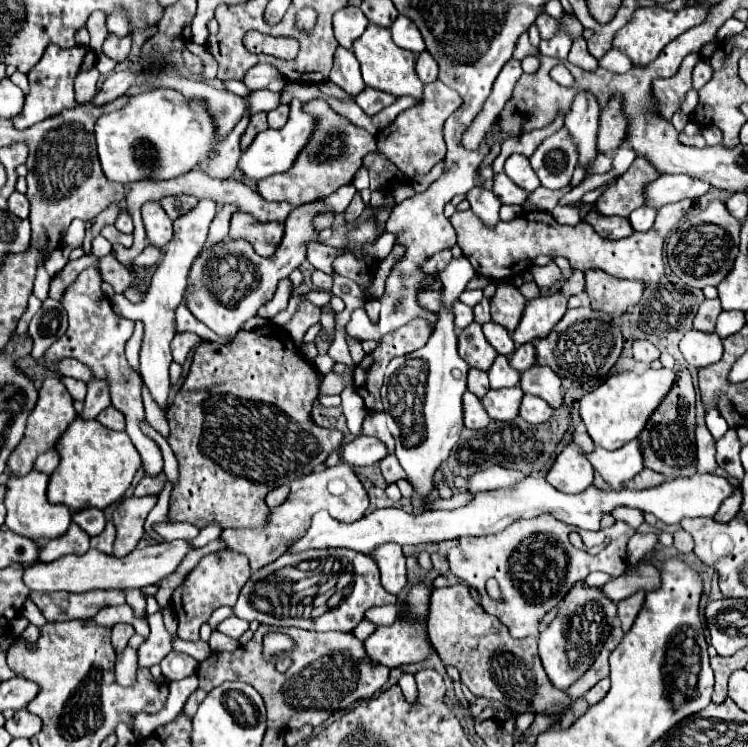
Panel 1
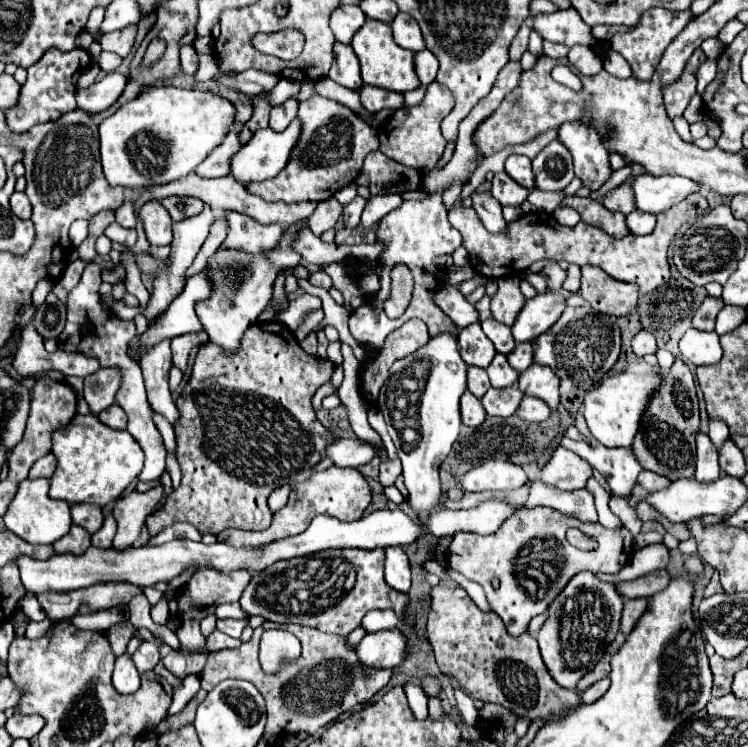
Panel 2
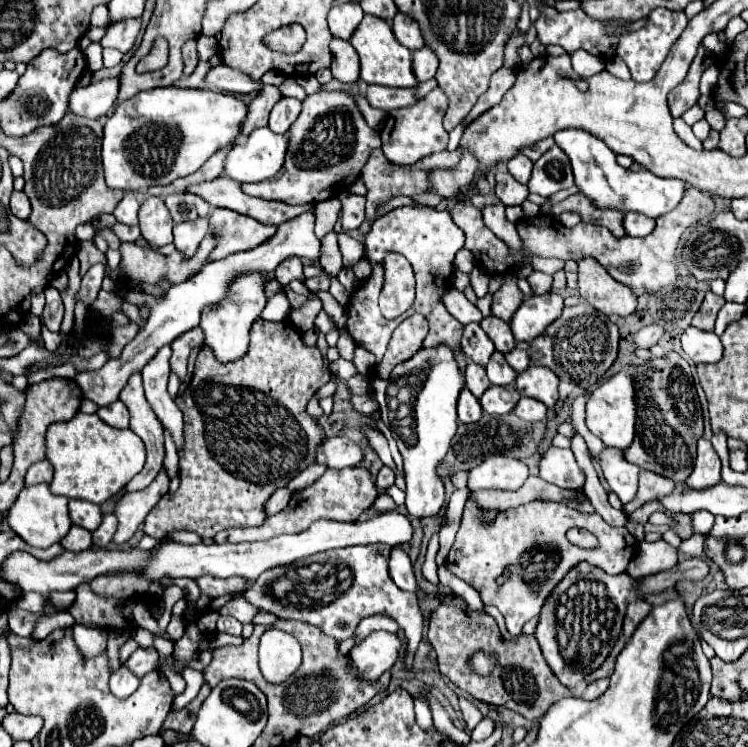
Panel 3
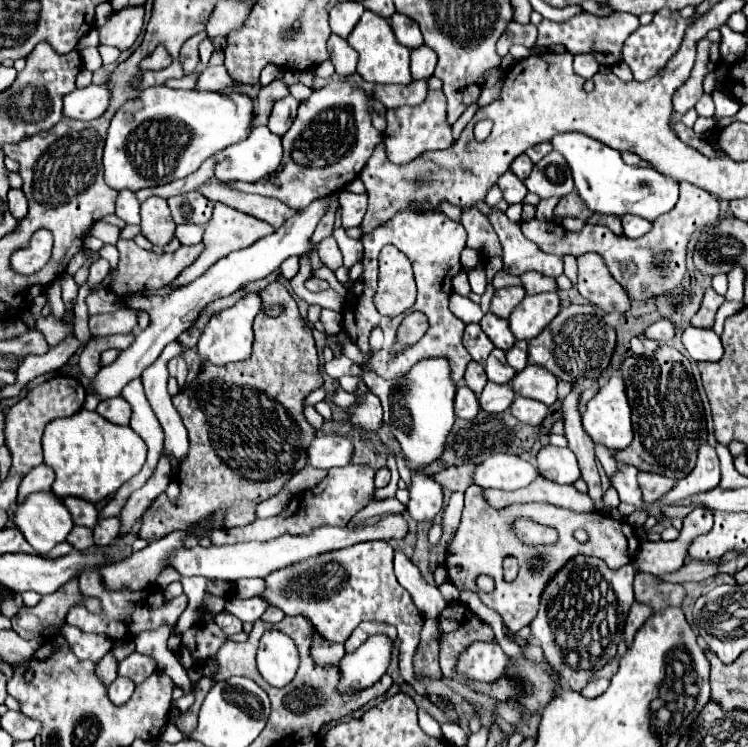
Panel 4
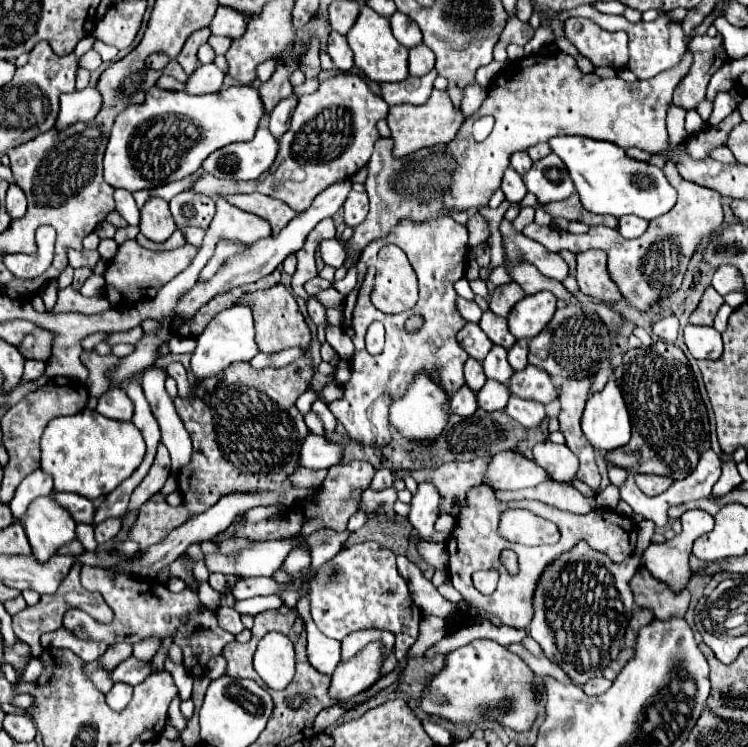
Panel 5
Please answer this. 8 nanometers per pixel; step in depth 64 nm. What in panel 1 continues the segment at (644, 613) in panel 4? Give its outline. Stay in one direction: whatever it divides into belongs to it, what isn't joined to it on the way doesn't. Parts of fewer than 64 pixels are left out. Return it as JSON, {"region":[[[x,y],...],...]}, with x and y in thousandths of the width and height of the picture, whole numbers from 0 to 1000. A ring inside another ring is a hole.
{"region":[[[858,790],[850,793],[850,795],[845,795],[842,801],[826,806],[826,827],[829,827],[829,835],[832,835],[834,846],[842,843],[842,838],[845,838],[850,822],[856,819],[858,809],[861,809],[861,793]]]}

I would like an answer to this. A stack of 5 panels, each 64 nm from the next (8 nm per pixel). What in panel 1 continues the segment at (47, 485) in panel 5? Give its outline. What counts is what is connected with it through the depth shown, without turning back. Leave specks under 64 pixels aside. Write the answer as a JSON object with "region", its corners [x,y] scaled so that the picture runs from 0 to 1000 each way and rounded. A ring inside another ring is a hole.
{"region":[[[70,600],[70,602],[64,602],[64,605],[56,605],[56,608],[48,613],[45,627],[53,629],[53,632],[61,632],[61,635],[70,635],[70,632],[75,629],[78,618],[80,618],[80,608],[78,608],[75,600]]]}

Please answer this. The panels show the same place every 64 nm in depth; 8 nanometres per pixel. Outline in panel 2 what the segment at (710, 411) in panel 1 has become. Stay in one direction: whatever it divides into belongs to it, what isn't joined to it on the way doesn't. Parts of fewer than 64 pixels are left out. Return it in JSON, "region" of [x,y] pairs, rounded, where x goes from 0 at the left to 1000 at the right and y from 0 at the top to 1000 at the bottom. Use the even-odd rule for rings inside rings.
{"region":[[[949,562],[949,578],[947,578],[947,584],[955,592],[955,597],[963,600],[968,594],[968,589],[976,584],[973,570],[968,570],[968,562]]]}

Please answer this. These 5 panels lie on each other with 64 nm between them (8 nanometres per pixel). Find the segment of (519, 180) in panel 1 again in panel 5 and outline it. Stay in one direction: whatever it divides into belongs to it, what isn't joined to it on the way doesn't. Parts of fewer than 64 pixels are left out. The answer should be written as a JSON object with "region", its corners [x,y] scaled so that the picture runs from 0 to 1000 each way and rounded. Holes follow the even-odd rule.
{"region":[[[687,203],[684,212],[682,212],[682,222],[693,230],[693,233],[701,233],[709,222],[711,222],[711,214],[703,203]]]}

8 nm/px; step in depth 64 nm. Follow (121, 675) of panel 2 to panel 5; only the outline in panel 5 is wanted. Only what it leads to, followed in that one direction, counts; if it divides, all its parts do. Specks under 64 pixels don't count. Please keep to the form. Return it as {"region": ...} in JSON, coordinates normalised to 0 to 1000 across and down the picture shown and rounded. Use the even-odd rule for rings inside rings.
{"region":[[[152,916],[150,924],[142,929],[142,940],[150,950],[166,950],[176,934],[176,918],[171,916]]]}

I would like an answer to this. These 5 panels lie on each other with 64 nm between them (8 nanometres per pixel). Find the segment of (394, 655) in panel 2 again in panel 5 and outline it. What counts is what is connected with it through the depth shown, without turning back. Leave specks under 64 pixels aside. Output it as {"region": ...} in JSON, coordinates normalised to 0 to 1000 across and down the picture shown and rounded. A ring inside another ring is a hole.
{"region":[[[497,859],[484,873],[473,878],[473,884],[455,886],[444,902],[441,932],[452,937],[465,937],[484,924],[492,924],[508,905],[508,894],[513,889],[513,870],[508,859]]]}

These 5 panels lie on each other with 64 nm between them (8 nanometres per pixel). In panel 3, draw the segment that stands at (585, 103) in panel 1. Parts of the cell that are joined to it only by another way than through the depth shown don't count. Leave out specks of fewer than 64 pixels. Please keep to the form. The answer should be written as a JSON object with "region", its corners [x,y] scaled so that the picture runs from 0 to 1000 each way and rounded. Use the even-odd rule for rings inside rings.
{"region":[[[754,171],[751,177],[741,179],[743,193],[759,206],[767,228],[767,244],[775,252],[781,262],[786,262],[799,278],[821,278],[829,284],[856,284],[869,292],[880,292],[898,278],[906,276],[906,270],[914,262],[917,244],[904,238],[880,238],[866,228],[842,230],[824,220],[824,206],[805,193],[797,182],[789,177],[781,177],[775,171]]]}

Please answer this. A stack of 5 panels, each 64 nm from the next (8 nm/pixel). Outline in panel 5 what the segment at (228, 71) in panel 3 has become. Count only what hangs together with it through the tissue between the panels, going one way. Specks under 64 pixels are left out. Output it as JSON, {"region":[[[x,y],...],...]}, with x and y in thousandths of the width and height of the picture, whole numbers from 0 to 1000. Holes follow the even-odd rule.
{"region":[[[273,86],[267,88],[251,107],[249,123],[254,126],[278,126],[278,123],[291,123],[297,120],[299,110],[299,96],[289,86]]]}

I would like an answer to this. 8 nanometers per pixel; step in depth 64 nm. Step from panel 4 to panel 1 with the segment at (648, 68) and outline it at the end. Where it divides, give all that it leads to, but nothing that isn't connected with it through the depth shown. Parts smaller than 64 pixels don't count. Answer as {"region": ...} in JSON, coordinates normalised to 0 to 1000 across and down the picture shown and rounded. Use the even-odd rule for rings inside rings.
{"region":[[[925,8],[925,11],[912,11],[906,16],[896,16],[888,11],[850,11],[850,19],[845,19],[845,27],[822,46],[820,52],[820,63],[829,64],[832,70],[837,70],[845,80],[845,86],[850,88],[864,88],[866,83],[872,83],[874,78],[880,78],[880,72],[888,67],[888,62],[893,56],[898,56],[901,51],[906,51],[909,46],[914,46],[917,40],[939,32],[947,21],[947,11],[944,8]]]}

